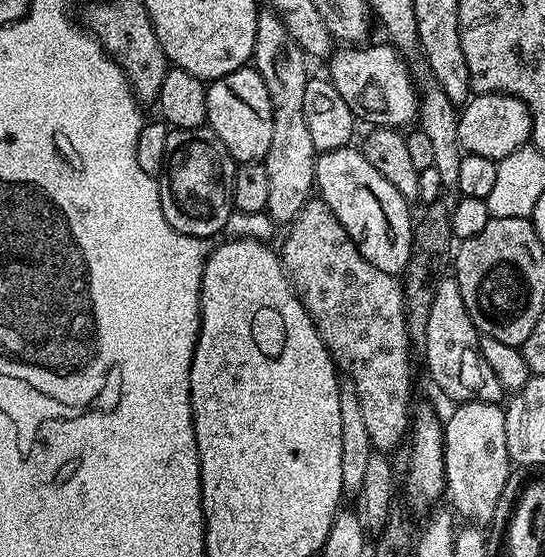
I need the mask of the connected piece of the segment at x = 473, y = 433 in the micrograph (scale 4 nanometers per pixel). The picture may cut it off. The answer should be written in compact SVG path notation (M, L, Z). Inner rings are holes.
M460 402L444 422L444 472L446 473L445 497L450 497L449 505L455 515L463 514L474 524L490 524L494 521L496 500L504 492L504 484L512 473L512 463L508 456L508 446L504 440L505 409L497 402Z

